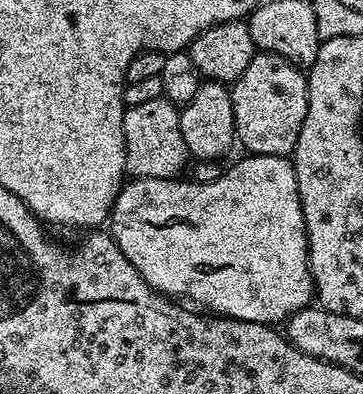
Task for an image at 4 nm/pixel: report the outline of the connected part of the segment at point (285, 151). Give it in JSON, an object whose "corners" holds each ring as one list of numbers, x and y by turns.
{"corners":[[257,51,230,88,236,140,253,156,291,157,308,109,308,78,296,65,272,52]]}

